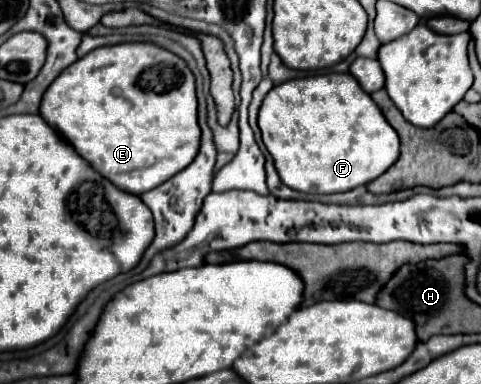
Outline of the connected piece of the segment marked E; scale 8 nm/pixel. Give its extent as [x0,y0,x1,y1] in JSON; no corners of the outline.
[39,42,201,194]

